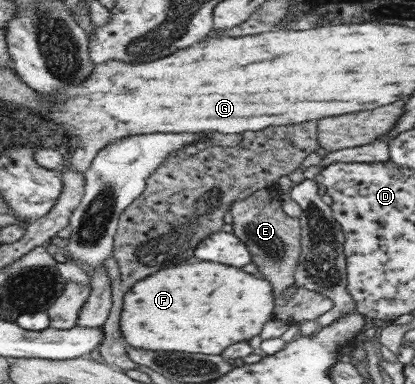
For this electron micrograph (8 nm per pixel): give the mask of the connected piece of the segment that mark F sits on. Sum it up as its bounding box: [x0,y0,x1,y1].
[120,258,276,354]

